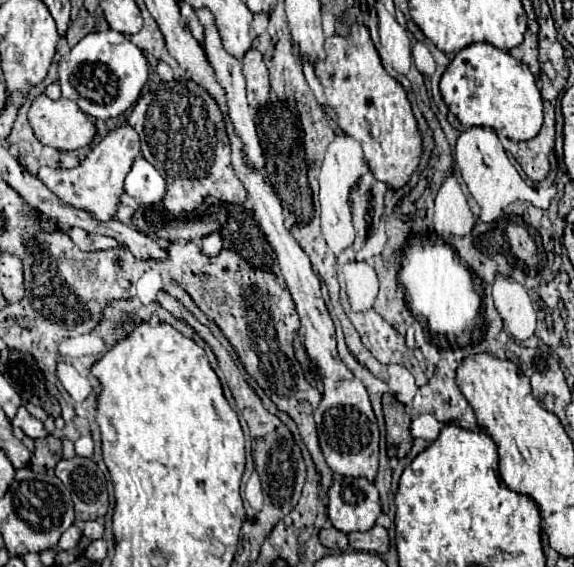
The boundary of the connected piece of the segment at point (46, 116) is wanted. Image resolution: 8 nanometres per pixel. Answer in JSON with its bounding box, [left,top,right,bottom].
[28,94,96,150]

